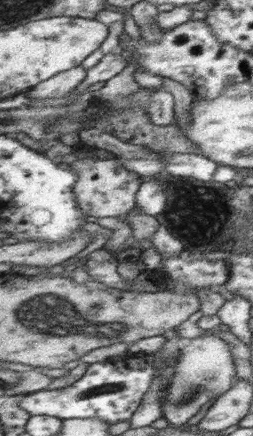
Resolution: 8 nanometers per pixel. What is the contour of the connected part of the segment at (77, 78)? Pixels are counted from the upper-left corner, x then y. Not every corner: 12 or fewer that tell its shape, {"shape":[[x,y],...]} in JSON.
{"shape":[[82,66],[62,71],[27,92],[28,97],[65,97],[87,77]]}

